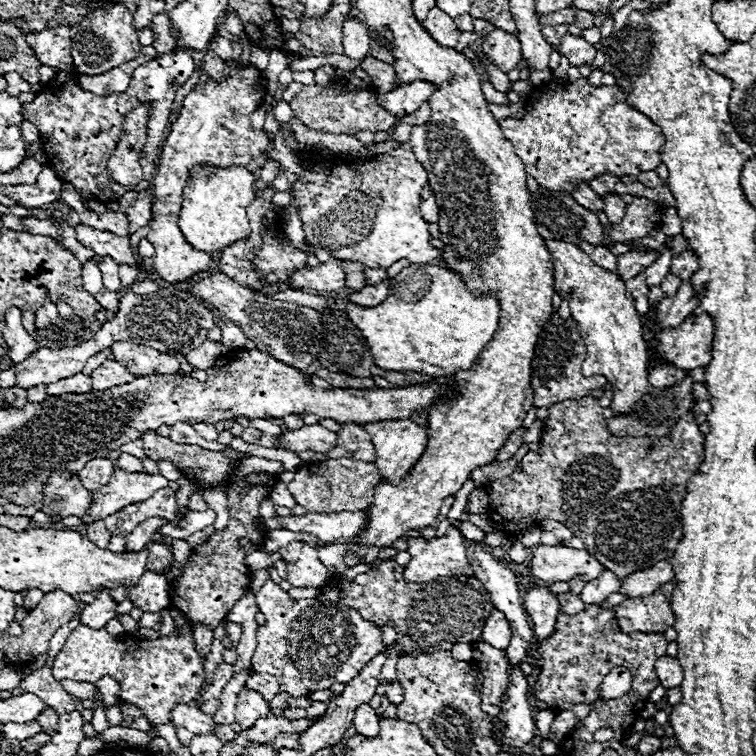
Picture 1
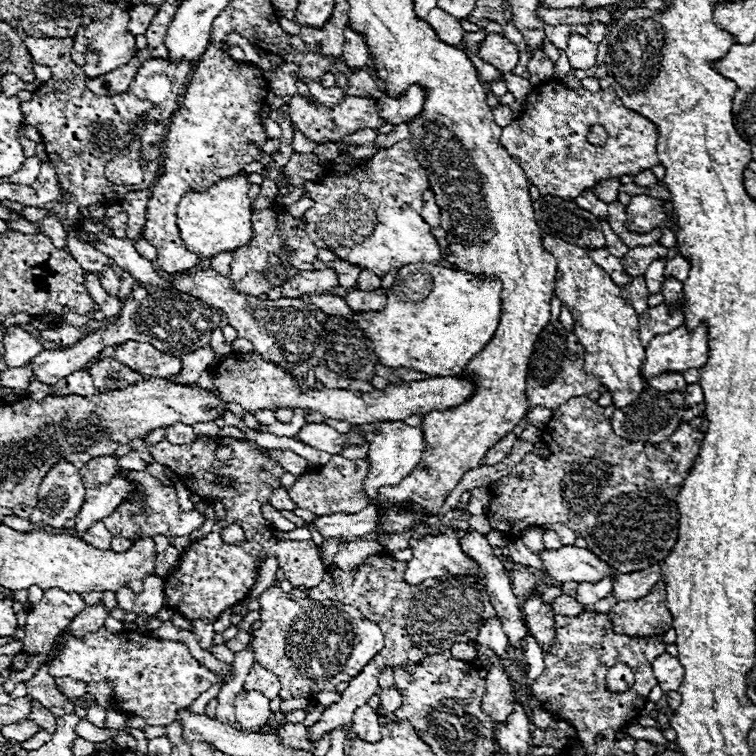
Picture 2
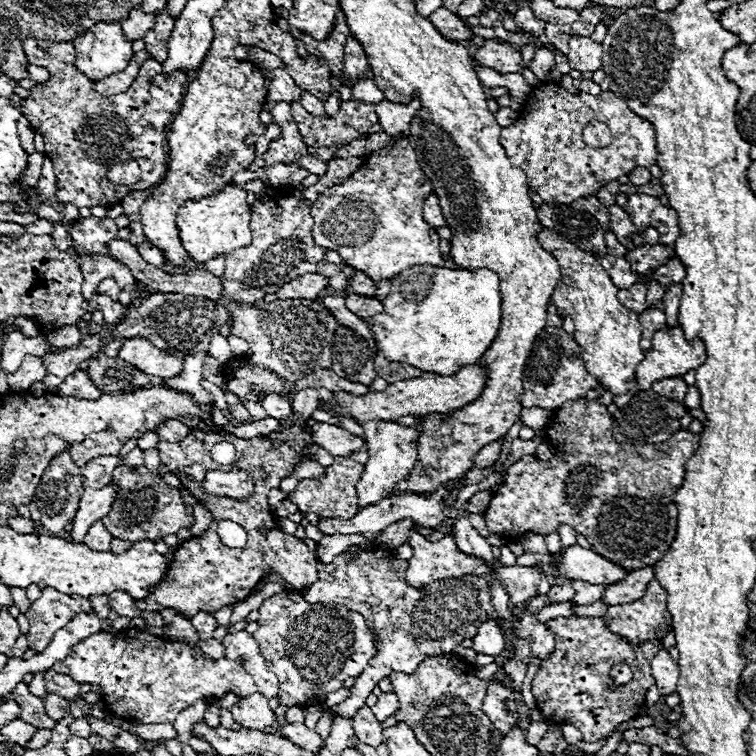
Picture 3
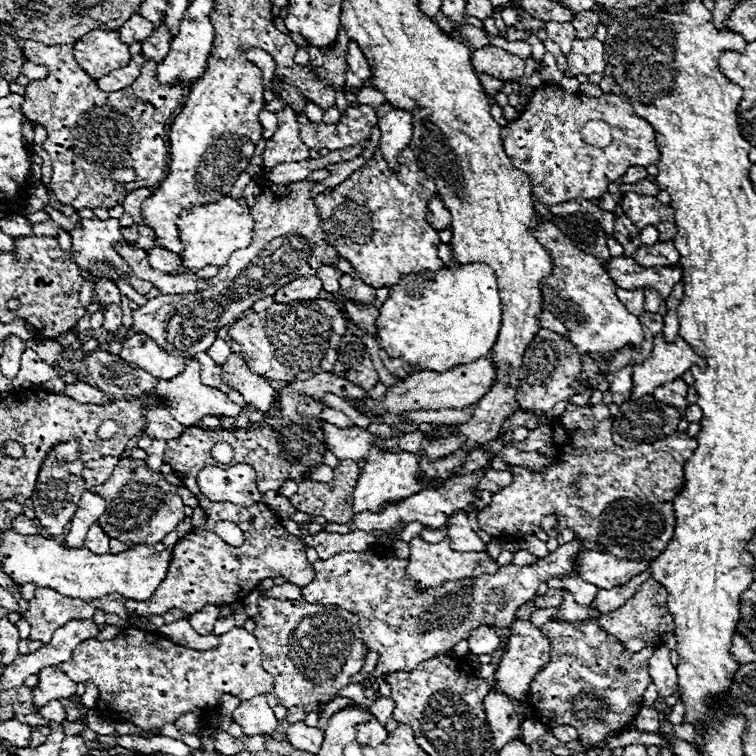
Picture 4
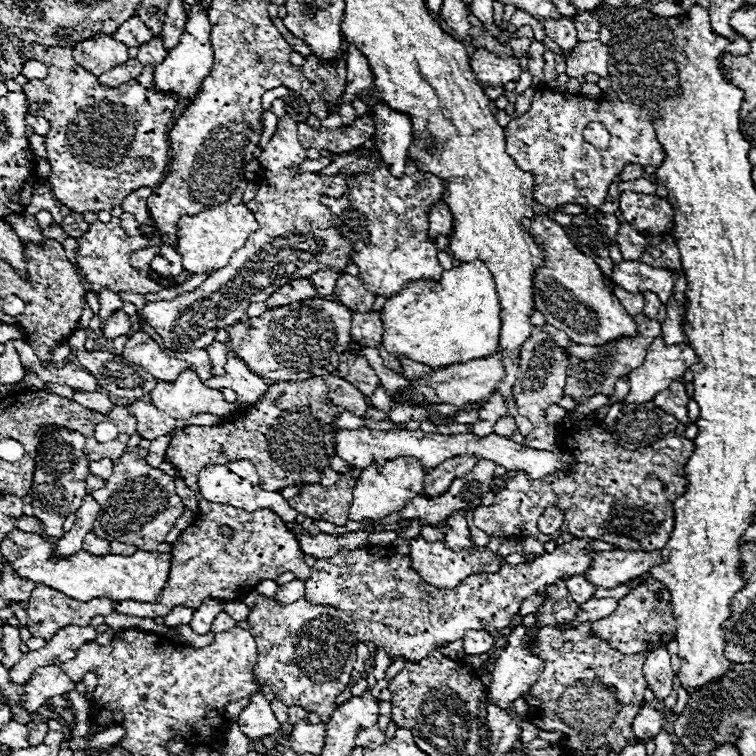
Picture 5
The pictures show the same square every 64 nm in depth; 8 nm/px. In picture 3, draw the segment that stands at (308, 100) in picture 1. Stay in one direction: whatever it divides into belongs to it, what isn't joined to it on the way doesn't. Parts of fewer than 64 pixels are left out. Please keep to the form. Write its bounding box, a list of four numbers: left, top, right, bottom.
[292,98,378,148]

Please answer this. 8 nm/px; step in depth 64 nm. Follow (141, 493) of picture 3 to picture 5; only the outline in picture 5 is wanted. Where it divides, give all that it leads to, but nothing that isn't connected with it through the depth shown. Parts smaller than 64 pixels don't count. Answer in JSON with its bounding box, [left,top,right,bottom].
[90,452,186,552]

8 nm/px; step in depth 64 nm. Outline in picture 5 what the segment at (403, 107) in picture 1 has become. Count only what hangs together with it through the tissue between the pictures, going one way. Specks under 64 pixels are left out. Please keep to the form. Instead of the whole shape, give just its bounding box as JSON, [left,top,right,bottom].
[372,104,412,176]

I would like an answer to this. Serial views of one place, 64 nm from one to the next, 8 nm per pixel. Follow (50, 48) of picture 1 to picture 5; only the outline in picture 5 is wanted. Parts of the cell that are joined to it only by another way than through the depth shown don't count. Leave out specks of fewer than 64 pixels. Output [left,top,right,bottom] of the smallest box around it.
[20,42,178,214]

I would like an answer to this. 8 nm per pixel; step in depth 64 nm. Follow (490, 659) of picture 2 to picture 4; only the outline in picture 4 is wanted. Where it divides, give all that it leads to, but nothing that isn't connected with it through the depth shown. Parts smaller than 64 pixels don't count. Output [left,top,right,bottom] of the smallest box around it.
[484,688,520,752]

